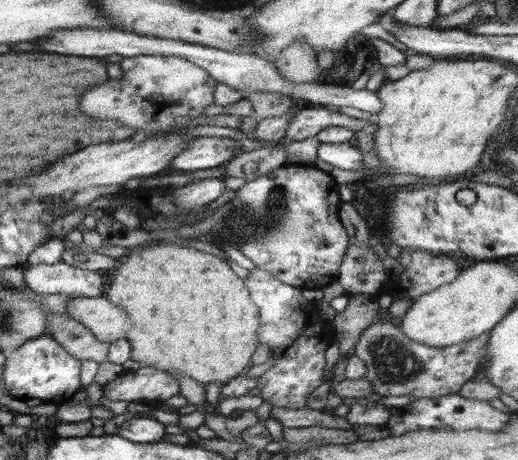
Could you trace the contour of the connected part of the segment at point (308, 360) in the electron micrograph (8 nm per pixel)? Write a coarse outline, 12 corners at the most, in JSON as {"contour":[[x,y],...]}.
{"contour":[[260,268],[246,288],[258,346],[258,380],[273,407],[302,409],[325,381],[334,339],[320,303]]}

